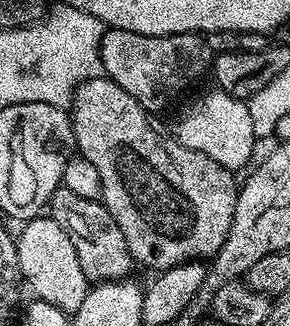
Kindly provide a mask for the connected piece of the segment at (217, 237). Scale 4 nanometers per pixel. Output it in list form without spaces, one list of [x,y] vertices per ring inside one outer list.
[[[100,75],[75,88],[75,99],[69,106],[75,148],[78,156],[89,159],[101,174],[103,205],[117,219],[121,235],[129,247],[132,258],[151,271],[172,269],[190,261],[214,258],[223,248],[233,223],[233,211],[239,198],[236,174],[221,167],[209,155],[193,151],[175,140],[174,136],[159,133],[159,125],[152,114],[133,95],[129,95],[106,75]]]

